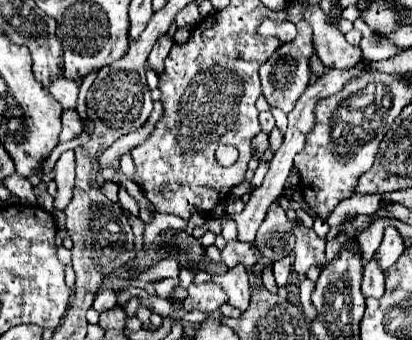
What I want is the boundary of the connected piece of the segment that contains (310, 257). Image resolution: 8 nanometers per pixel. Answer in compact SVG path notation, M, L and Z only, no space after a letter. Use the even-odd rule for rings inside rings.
M289 210L287 212L291 224L293 224L293 236L295 236L295 270L297 274L307 274L311 266L325 268L327 258L325 258L325 242L315 234L315 230L307 228L305 224L299 224L297 212Z

